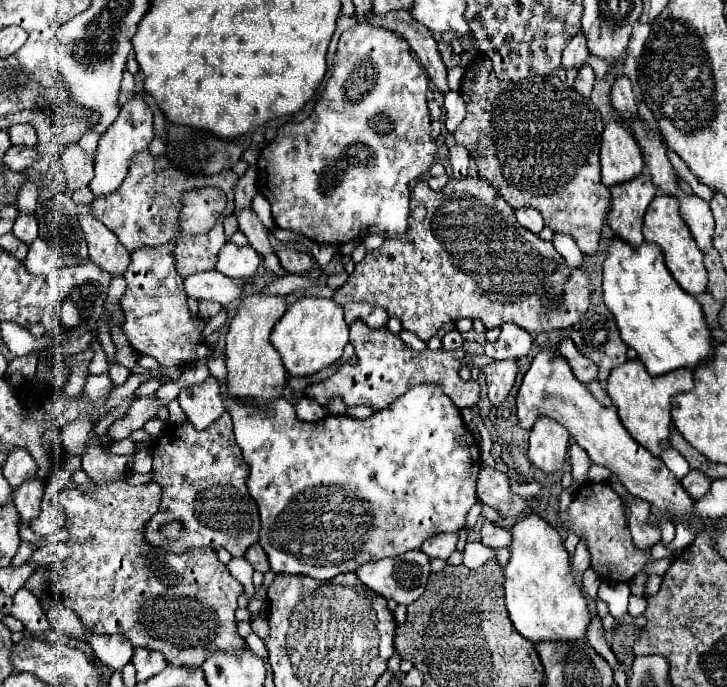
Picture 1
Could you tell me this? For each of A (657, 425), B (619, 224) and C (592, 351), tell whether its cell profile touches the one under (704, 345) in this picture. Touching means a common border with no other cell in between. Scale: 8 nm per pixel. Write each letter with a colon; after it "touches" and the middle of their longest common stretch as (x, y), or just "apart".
A: touches (661, 375)
B: touches (628, 242)
C: touches (618, 328)

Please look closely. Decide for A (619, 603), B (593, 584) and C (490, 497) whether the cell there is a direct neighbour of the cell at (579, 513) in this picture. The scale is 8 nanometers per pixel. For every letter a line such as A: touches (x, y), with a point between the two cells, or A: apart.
A: touches (617, 581)
B: touches (596, 572)
C: apart

